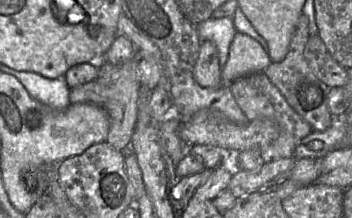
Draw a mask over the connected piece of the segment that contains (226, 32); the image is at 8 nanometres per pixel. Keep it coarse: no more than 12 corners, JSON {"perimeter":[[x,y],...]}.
{"perimeter":[[232,17],[209,18],[197,25],[200,42],[217,50],[225,65],[236,29]]}

